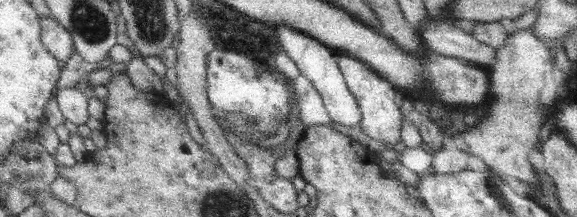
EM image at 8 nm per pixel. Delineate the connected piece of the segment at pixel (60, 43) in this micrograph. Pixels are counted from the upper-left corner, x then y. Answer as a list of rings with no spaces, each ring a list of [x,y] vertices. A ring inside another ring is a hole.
[[[52,16],[42,17],[42,42],[48,52],[66,62],[77,52],[73,32]]]

